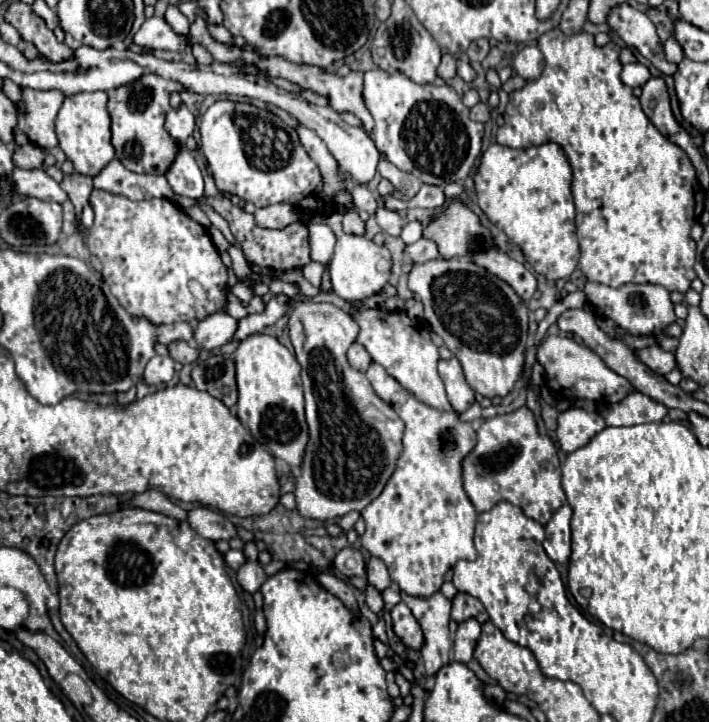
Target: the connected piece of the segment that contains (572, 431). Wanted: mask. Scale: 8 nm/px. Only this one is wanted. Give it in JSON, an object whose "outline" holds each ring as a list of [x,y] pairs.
{"outline":[[[568,408],[558,416],[556,438],[564,452],[574,452],[586,446],[598,432],[606,428],[604,418],[598,412],[588,412],[582,408]]]}

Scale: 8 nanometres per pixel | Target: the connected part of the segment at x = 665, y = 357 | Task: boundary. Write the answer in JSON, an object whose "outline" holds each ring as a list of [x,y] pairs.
{"outline":[[[646,346],[646,348],[640,348],[640,350],[632,350],[634,356],[646,364],[652,372],[664,376],[668,374],[670,370],[676,368],[676,360],[674,360],[674,354],[672,352],[664,352],[660,346]]]}

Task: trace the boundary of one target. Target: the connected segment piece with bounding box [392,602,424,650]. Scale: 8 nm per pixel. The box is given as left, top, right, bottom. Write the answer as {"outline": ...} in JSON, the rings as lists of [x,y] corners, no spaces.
{"outline":[[[400,602],[392,608],[392,622],[394,622],[394,632],[398,636],[414,636],[414,638],[402,638],[402,642],[406,646],[416,648],[416,650],[422,646],[422,642],[424,642],[422,630],[420,630],[416,618],[412,616],[410,608],[404,602]]]}

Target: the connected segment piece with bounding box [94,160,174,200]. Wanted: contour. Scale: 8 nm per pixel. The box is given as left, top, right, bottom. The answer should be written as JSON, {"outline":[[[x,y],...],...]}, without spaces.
{"outline":[[[112,160],[96,178],[94,188],[106,190],[116,196],[126,196],[130,200],[148,198],[168,198],[172,200],[172,188],[164,176],[148,176],[126,170],[118,160]]]}

